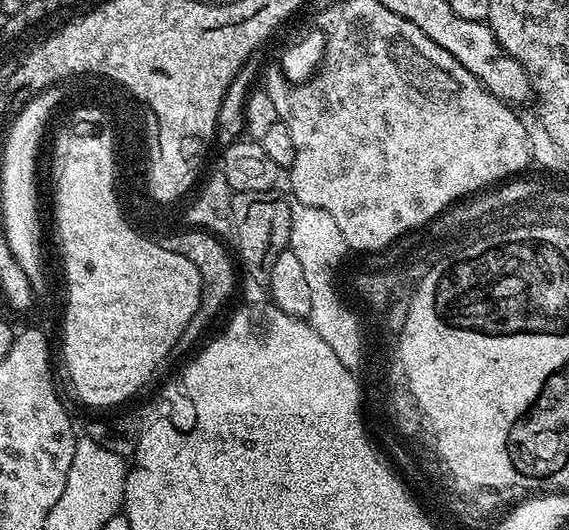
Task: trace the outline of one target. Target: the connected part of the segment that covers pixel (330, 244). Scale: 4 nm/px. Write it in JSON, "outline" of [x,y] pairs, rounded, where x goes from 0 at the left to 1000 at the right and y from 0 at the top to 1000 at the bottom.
{"outline":[[[515,375],[508,385],[511,438],[506,468],[522,481],[545,549],[545,592],[538,600],[540,608],[583,664],[598,668],[608,691],[622,694],[629,687],[629,668],[643,657],[643,645],[636,638],[636,619],[619,585],[620,579],[612,570],[598,574],[594,562],[583,555],[580,536],[580,517],[587,513],[587,502],[605,472],[601,457],[606,449],[601,445],[601,434],[589,425],[587,411],[569,396],[538,389],[536,383]]]}

